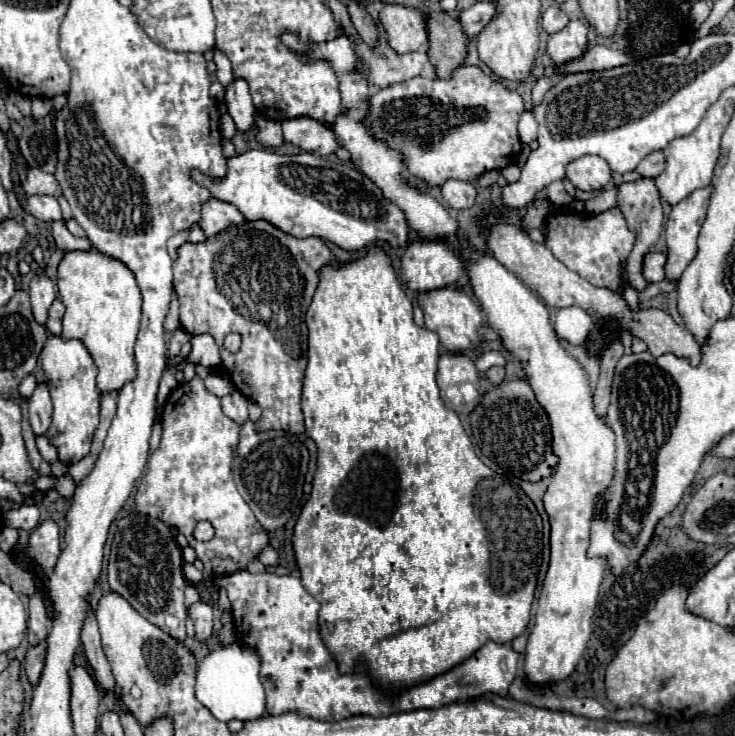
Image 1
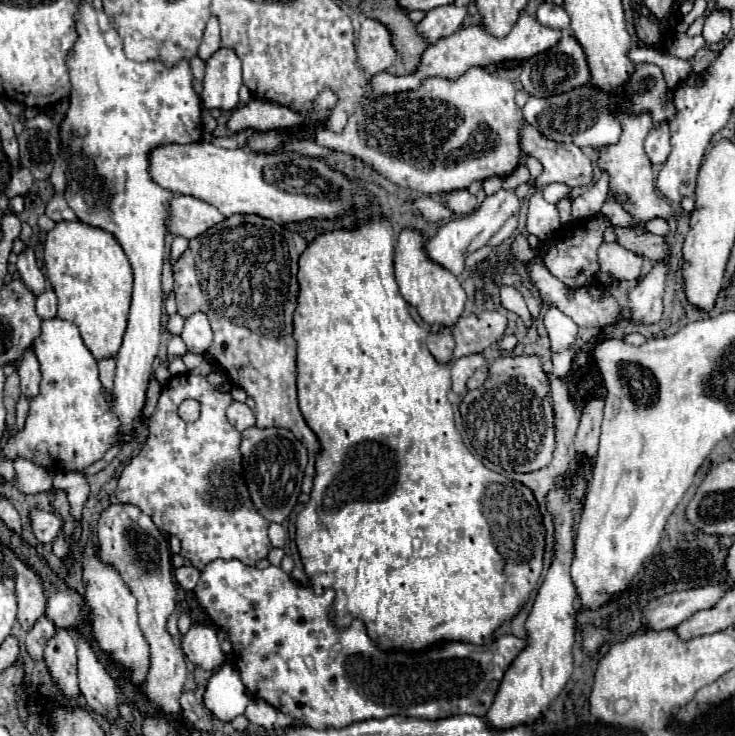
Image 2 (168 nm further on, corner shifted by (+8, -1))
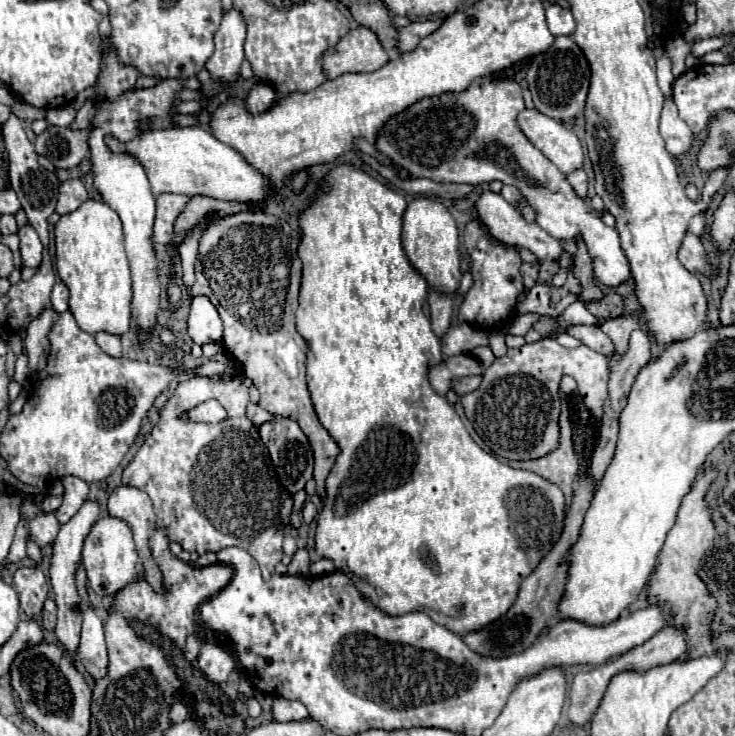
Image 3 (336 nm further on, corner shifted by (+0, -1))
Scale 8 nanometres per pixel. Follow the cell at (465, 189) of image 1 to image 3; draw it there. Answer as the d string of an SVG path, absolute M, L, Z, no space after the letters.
M484 192L478 202L476 202L476 212L478 212L478 218L488 226L490 234L494 238L498 238L500 242L504 244L512 244L512 246L524 246L528 248L538 260L558 260L562 248L560 248L560 242L556 238L552 238L550 234L546 234L536 222L526 222L522 218L522 214L512 206L508 204L500 194L494 194L494 192Z

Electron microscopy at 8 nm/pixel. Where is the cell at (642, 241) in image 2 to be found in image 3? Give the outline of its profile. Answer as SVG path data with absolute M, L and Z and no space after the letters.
M694 234L684 236L682 248L678 250L678 260L690 272L694 272L694 270L700 272L700 274L710 274L712 272L712 266L704 258L704 248L702 248L698 236L694 236Z

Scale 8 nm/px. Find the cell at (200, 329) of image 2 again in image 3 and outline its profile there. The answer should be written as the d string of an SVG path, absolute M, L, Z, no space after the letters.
M206 296L192 298L188 334L198 346L204 346L208 342L220 342L222 338L222 320Z

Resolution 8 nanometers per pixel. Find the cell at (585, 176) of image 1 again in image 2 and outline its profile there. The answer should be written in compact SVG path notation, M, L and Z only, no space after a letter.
M524 124L520 128L520 138L522 138L524 154L538 158L542 162L542 166L544 166L544 172L536 178L536 188L544 188L544 186L552 184L552 182L564 182L564 184L568 184L572 188L590 184L590 180L592 180L592 162L590 162L590 158L584 156L584 152L576 144L548 140L532 124Z

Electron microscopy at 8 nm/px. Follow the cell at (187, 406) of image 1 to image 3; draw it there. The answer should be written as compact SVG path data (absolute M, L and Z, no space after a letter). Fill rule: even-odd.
M190 378L182 380L174 394L168 398L164 410L160 412L160 420L154 426L152 434L140 446L132 462L124 468L122 482L126 486L134 486L146 492L154 504L158 516L158 528L166 530L166 538L170 542L178 542L186 552L206 554L220 552L228 546L238 546L258 562L262 576L270 578L274 566L282 558L282 530L290 522L292 514L292 496L288 496L276 480L270 456L266 446L258 436L258 428L246 418L248 388L238 378L222 378L220 382L212 382L206 378ZM216 398L228 412L228 418L220 424L204 424L186 420L184 414L202 402Z

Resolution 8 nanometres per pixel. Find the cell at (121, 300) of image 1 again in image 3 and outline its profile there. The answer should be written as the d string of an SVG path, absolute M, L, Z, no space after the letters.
M86 200L78 210L58 220L54 226L54 242L56 272L70 290L70 312L78 326L90 334L126 334L130 328L132 280L118 214L100 200Z

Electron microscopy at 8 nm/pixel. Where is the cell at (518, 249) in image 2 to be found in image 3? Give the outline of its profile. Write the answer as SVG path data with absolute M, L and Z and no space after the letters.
M524 262L524 264L520 266L520 272L522 272L522 278L524 278L524 286L526 286L526 288L532 288L532 286L536 284L536 278L538 278L540 268L538 268L538 264Z

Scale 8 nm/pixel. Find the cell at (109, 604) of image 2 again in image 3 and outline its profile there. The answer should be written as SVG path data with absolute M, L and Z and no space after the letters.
M104 516L100 518L90 534L84 540L84 550L82 550L82 564L86 568L88 574L88 582L92 590L104 590L106 596L114 596L116 592L124 590L128 584L136 582L140 578L140 570L138 570L138 554L134 550L134 542L132 542L132 532L126 526L126 522L112 518L112 516Z

